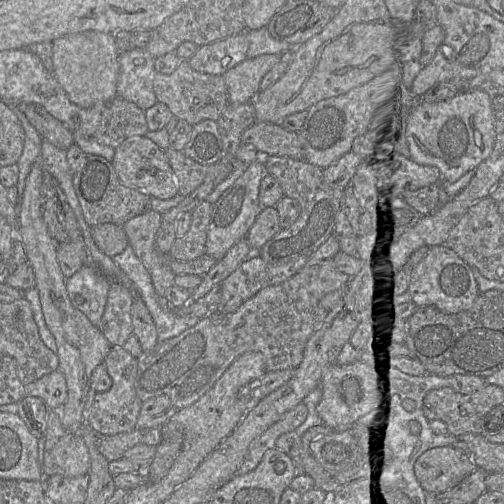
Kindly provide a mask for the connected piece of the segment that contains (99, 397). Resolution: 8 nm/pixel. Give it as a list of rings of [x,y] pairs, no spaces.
[[[112,346],[103,363],[112,379],[112,386],[108,391],[96,392],[91,410],[87,414],[87,424],[101,434],[129,432],[136,428],[143,403],[135,390],[138,360],[123,346]]]

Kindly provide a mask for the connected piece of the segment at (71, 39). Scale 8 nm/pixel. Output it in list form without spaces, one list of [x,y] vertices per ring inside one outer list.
[[[84,31],[62,36],[52,43],[53,73],[72,103],[89,108],[117,96],[120,54],[112,34]]]

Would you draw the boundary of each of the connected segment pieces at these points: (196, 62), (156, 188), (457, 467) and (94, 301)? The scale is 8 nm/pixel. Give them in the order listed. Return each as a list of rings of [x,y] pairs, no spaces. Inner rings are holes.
[[[245,32],[199,46],[188,59],[192,69],[212,75],[223,75],[247,58],[249,43]]]
[[[145,135],[132,136],[115,148],[111,161],[121,183],[151,197],[170,199],[179,193],[173,170],[165,151]]]
[[[452,446],[433,448],[416,461],[414,473],[427,493],[443,493],[458,485],[477,468],[471,456]]]
[[[84,264],[74,275],[66,278],[66,289],[68,296],[78,310],[83,312],[87,318],[99,327],[107,302],[108,291],[111,282],[94,265]]]

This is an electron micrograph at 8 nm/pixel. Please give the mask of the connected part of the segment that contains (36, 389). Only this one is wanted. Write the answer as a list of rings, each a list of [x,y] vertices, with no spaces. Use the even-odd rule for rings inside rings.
[[[57,369],[25,386],[26,395],[42,399],[49,410],[60,410],[67,399],[66,380]]]

